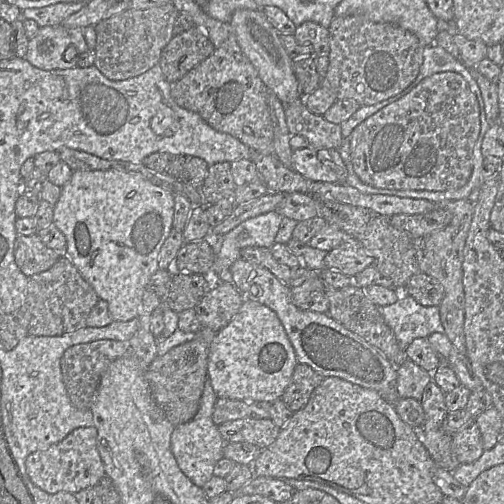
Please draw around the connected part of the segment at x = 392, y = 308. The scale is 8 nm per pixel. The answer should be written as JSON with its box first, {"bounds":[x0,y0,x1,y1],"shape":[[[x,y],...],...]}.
{"bounds":[380,290,444,347],"shape":[[[400,290],[400,298],[391,305],[380,307],[386,324],[393,330],[400,347],[406,347],[417,338],[427,338],[432,333],[444,333],[439,306],[423,306],[415,298]]]}

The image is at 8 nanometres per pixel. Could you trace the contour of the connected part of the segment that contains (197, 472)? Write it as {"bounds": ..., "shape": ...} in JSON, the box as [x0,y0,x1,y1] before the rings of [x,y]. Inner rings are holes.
{"bounds":[170,378,234,487],"shape":[[[207,378],[207,380],[205,381],[205,385],[204,385],[204,389],[203,389],[203,393],[201,395],[201,398],[200,398],[200,403],[199,403],[199,409],[196,413],[196,415],[188,422],[186,423],[182,423],[182,424],[179,424],[177,426],[174,427],[173,429],[173,432],[171,434],[171,439],[170,439],[170,447],[171,447],[171,451],[175,457],[175,460],[180,468],[180,470],[198,487],[203,487],[204,484],[209,481],[211,479],[213,475],[213,469],[214,469],[214,466],[215,464],[218,462],[218,460],[220,460],[221,458],[223,458],[223,448],[224,448],[224,445],[226,443],[234,443],[234,442],[225,442],[224,439],[222,438],[221,434],[219,433],[219,430],[218,430],[218,426],[213,422],[212,420],[212,414],[213,414],[213,411],[214,411],[214,406],[215,406],[215,401],[217,399],[217,396],[211,386],[211,383],[210,383],[210,380]]]}

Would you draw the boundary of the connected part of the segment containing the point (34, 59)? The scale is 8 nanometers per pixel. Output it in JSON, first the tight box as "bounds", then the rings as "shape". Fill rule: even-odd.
{"bounds":[24,26,87,70],"shape":[[[46,26],[29,39],[24,58],[42,70],[71,69],[87,50],[83,28]]]}

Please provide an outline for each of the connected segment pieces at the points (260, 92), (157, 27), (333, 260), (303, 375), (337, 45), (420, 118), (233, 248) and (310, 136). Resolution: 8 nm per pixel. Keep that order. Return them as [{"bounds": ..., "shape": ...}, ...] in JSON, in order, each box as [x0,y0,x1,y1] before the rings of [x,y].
[{"bounds":[171,32,274,154],"shape":[[[233,32],[208,58],[190,70],[182,79],[171,83],[171,97],[180,107],[199,114],[213,129],[239,139],[256,152],[274,154],[274,133],[267,102],[267,87],[241,50]]]},{"bounds":[94,3,178,80],"shape":[[[172,3],[144,10],[128,9],[94,26],[96,46],[94,66],[109,80],[139,76],[158,65],[161,53],[174,36],[178,10]]]},{"bounds":[324,238,374,277],"shape":[[[348,238],[340,246],[327,252],[324,258],[324,267],[339,271],[349,277],[374,265],[374,258],[354,238]]]},{"bounds":[281,363,324,413],"shape":[[[298,363],[281,400],[293,413],[297,412],[306,406],[312,392],[323,379],[324,377],[309,365]]]},{"bounds":[321,15,425,106],"shape":[[[357,15],[334,17],[328,31],[329,64],[321,86],[329,90],[337,100],[354,100],[360,106],[374,105],[399,94],[417,78],[425,47],[410,31],[395,24],[372,22]]]},{"bounds":[348,72,480,191],"shape":[[[440,72],[420,81],[409,93],[376,112],[348,137],[352,172],[370,186],[393,190],[446,191],[463,187],[473,171],[473,149],[480,134],[477,97],[456,72]]]},{"bounds":[205,211,283,289],"shape":[[[270,211],[249,218],[222,236],[223,245],[205,278],[209,289],[215,288],[220,282],[231,282],[231,265],[241,258],[241,250],[248,246],[270,249],[275,243],[283,216]]]},{"bounds":[284,97,343,149],"shape":[[[305,97],[284,106],[284,113],[289,133],[291,136],[300,135],[309,143],[309,147],[316,149],[338,149],[343,142],[341,127],[339,124],[328,122],[321,115],[312,113],[306,107]]]}]

